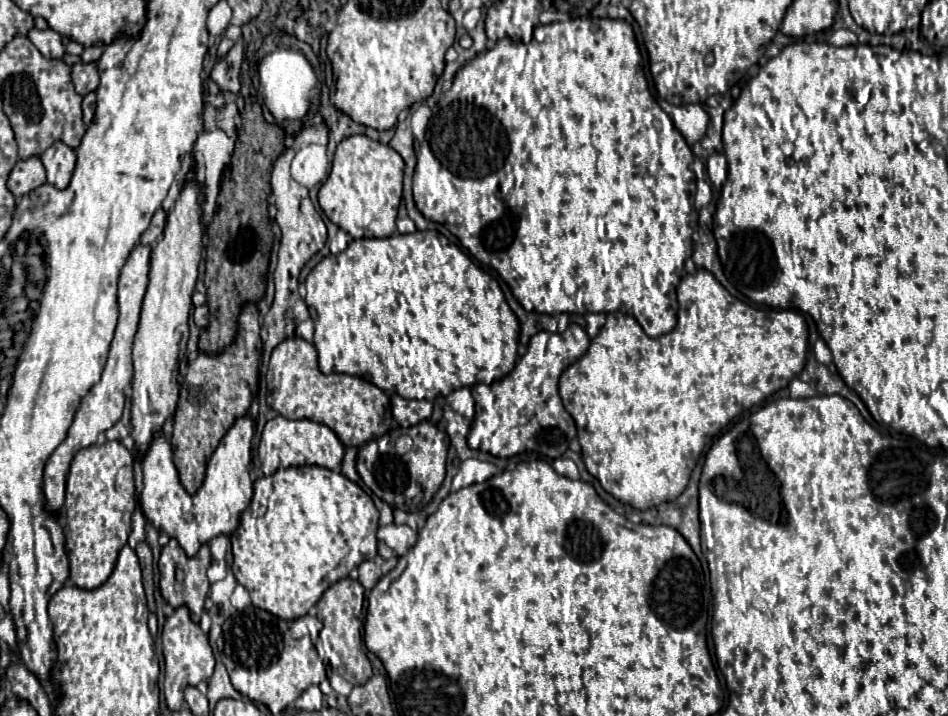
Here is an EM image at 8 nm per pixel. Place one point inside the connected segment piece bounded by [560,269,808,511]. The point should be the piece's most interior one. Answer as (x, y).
(645, 408)

